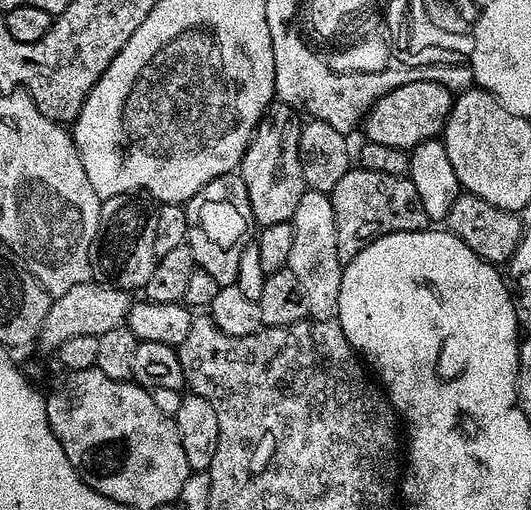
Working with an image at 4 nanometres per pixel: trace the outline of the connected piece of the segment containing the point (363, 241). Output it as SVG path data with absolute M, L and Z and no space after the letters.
M360 166L350 167L339 182L335 182L333 191L329 193L329 201L335 210L335 230L339 242L339 258L348 262L359 254L373 240L392 232L424 232L430 227L431 221L427 210L423 210L423 202L419 202L419 190L415 190L408 176L395 174L375 174L375 170L367 170Z

